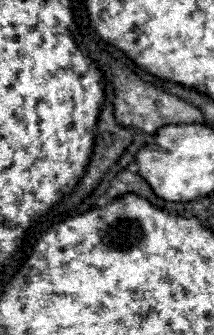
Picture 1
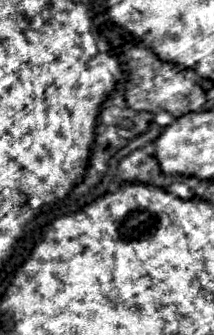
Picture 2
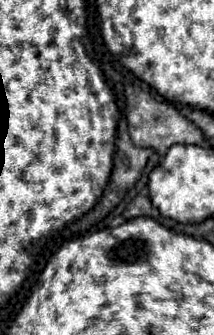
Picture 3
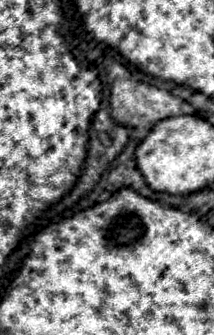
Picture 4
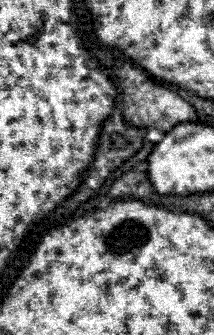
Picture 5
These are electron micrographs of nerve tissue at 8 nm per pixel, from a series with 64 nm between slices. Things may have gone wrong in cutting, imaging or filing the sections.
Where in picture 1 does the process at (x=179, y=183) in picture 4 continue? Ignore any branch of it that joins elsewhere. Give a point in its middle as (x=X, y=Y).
(x=189, y=164)

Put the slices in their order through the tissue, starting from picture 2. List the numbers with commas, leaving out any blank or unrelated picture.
2, 5, 4, 1, 3

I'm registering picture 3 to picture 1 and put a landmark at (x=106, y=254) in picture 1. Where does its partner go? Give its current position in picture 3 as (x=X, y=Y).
(x=110, y=270)

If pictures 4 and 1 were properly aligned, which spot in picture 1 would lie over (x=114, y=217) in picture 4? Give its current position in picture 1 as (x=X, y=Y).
(x=114, y=223)

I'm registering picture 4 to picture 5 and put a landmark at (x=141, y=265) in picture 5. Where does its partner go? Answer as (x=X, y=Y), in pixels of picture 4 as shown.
(x=140, y=262)

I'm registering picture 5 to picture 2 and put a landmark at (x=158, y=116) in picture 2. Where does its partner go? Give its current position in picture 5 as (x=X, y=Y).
(x=152, y=133)

